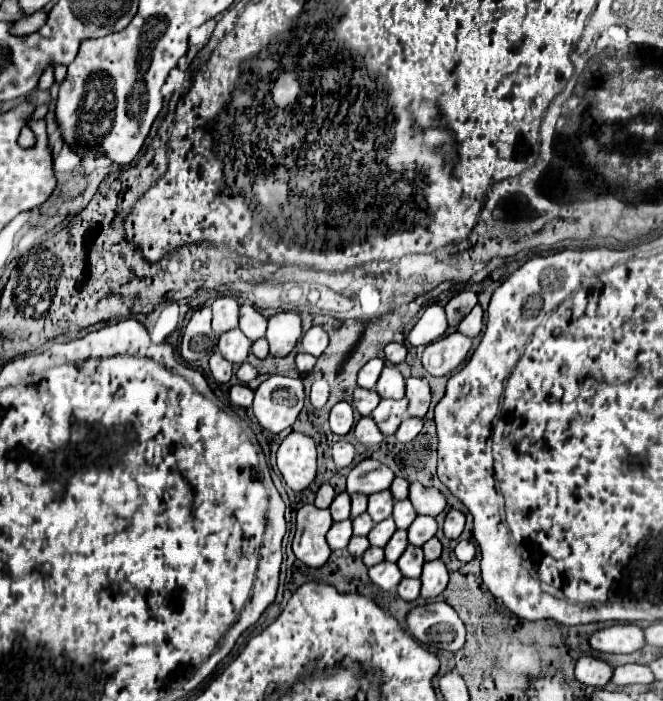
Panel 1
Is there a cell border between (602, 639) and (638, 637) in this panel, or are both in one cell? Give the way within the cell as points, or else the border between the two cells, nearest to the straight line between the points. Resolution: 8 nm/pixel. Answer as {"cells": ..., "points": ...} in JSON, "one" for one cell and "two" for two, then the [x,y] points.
{"cells":"one","points":[[620,635]]}

